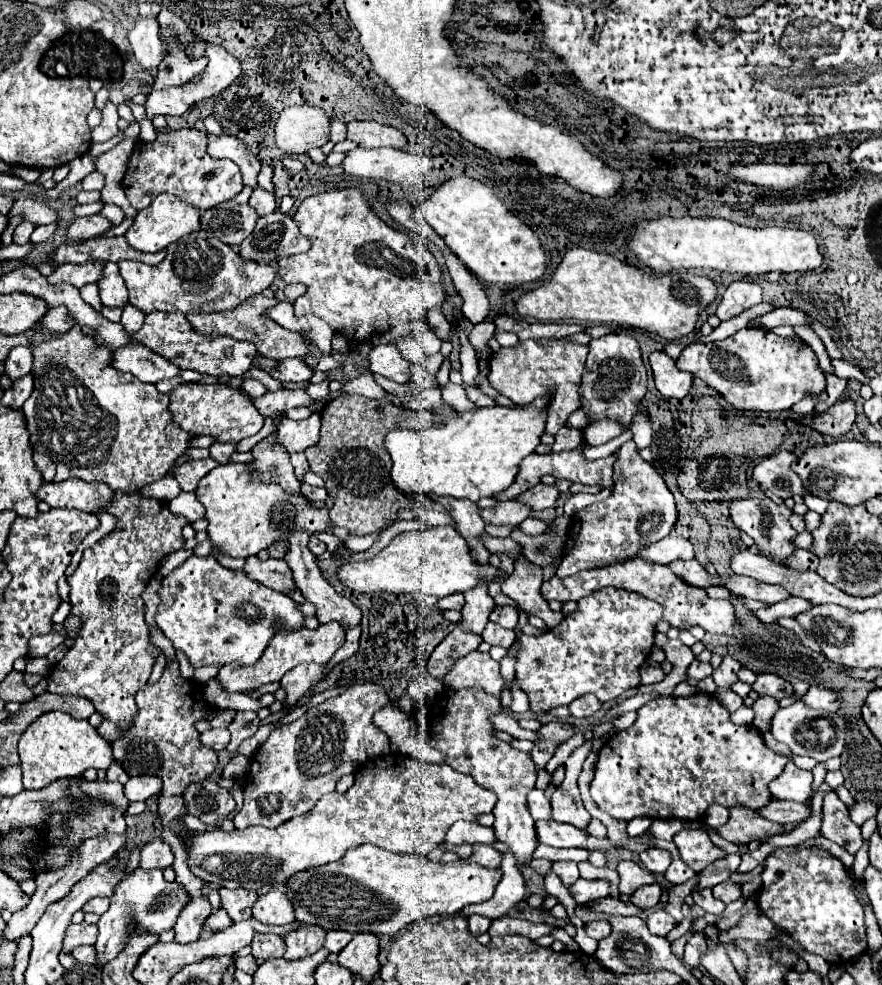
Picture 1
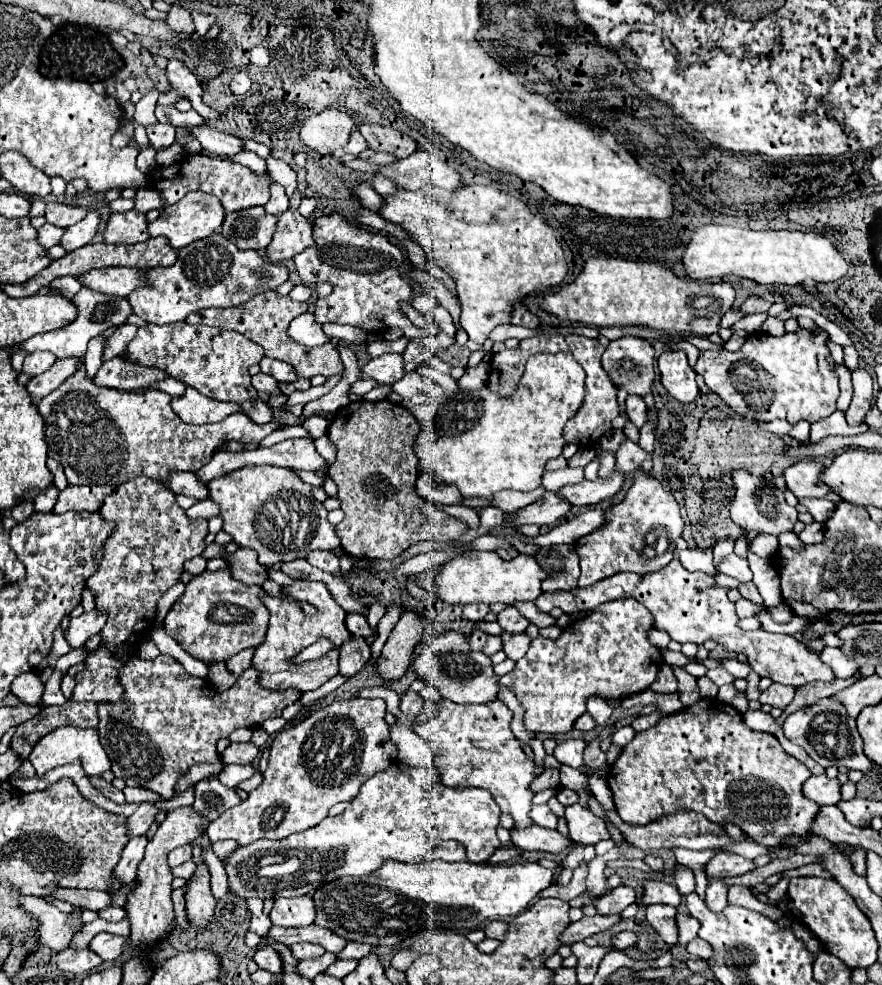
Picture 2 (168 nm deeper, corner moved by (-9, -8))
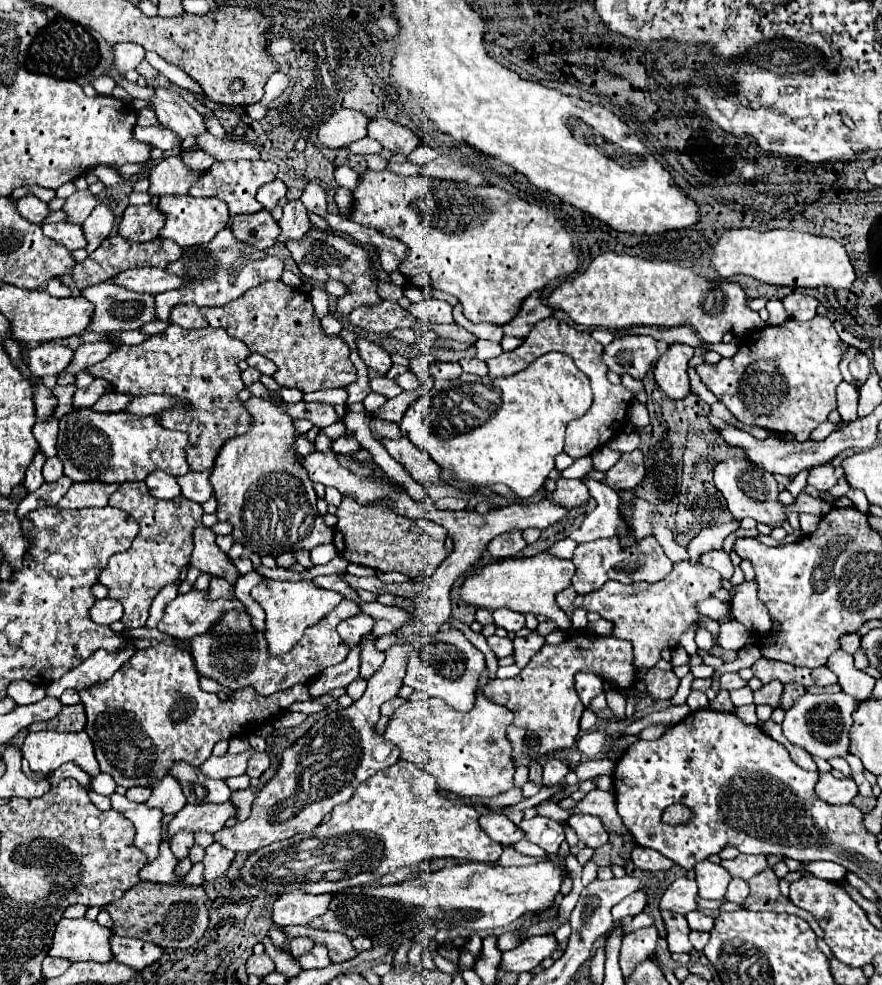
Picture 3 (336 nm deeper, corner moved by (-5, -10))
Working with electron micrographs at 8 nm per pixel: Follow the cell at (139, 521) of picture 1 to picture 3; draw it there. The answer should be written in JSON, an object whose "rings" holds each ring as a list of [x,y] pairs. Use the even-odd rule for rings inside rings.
{"rings":[[[145,482],[121,484],[119,490],[109,498],[109,504],[113,508],[123,508],[125,512],[129,512],[141,526],[141,532],[137,534],[129,550],[113,554],[109,558],[107,568],[99,576],[99,582],[109,588],[109,598],[115,598],[125,606],[121,622],[127,628],[141,628],[149,618],[153,598],[161,592],[163,586],[173,584],[177,580],[181,568],[189,566],[189,556],[193,550],[191,530],[195,526],[201,526],[203,508],[201,504],[195,504],[183,498],[181,494],[175,500],[153,498]]]}

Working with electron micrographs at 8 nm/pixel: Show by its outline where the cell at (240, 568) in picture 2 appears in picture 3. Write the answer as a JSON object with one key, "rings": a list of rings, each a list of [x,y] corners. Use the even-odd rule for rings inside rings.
{"rings":[[[199,526],[193,530],[193,552],[191,552],[191,566],[199,568],[201,572],[221,576],[227,582],[235,582],[239,578],[237,568],[229,562],[227,554],[221,552],[215,544],[215,532],[207,526]]]}

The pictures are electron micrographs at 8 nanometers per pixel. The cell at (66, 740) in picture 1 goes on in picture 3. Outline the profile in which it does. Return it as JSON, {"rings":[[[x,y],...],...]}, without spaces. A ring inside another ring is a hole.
{"rings":[[[51,730],[49,732],[29,732],[25,736],[21,750],[23,750],[23,758],[29,762],[33,772],[51,774],[65,762],[75,762],[89,776],[97,776],[101,772],[99,762],[93,754],[93,742],[85,732],[51,732]]]}

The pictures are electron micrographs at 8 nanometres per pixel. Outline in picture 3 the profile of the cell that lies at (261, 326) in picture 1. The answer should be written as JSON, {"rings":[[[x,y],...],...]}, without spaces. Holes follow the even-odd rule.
{"rings":[[[281,280],[253,286],[243,296],[239,296],[235,302],[229,302],[227,306],[221,306],[221,308],[219,306],[201,308],[195,304],[179,304],[175,306],[175,310],[171,310],[169,320],[181,328],[223,328],[227,330],[227,334],[231,334],[233,338],[243,340],[251,352],[263,354],[277,366],[277,374],[273,376],[273,380],[283,388],[297,388],[297,390],[303,390],[303,394],[307,394],[307,392],[317,392],[325,388],[345,388],[357,380],[357,370],[353,362],[349,360],[351,350],[343,342],[343,338],[327,336],[321,328],[321,320],[315,316],[311,296],[307,292],[303,294],[301,288],[285,286]]]}

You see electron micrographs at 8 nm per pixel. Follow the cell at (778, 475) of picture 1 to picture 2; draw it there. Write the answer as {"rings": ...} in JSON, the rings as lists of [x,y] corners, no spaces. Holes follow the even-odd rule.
{"rings":[[[801,460],[785,468],[783,478],[787,482],[787,488],[797,498],[823,498],[829,492],[829,488],[819,480],[821,472],[823,472],[821,462]]]}

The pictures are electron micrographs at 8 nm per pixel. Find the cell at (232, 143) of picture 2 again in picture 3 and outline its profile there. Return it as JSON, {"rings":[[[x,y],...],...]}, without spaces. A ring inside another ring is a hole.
{"rings":[[[155,88],[155,94],[149,100],[149,104],[159,124],[177,132],[181,140],[185,140],[187,136],[199,136],[205,132],[203,116],[197,110],[193,110],[183,100],[181,94],[165,90],[165,88]]]}

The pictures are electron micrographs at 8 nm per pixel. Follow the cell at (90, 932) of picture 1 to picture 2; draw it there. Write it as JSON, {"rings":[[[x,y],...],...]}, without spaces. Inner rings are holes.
{"rings":[[[99,932],[89,948],[101,956],[103,960],[115,960],[121,952],[123,952],[123,944],[125,944],[125,938],[123,936],[115,936],[115,934],[109,934],[109,932]]]}

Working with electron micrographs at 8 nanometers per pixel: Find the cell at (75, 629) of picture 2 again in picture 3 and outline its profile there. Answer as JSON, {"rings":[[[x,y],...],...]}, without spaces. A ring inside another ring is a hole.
{"rings":[[[105,598],[97,600],[95,606],[91,608],[91,620],[97,624],[113,624],[123,618],[123,606],[119,600]]]}

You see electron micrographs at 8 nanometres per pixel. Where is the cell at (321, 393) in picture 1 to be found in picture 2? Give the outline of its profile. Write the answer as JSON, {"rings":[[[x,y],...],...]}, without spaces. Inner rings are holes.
{"rings":[[[383,354],[379,358],[369,360],[367,366],[363,366],[361,370],[361,378],[373,378],[377,382],[385,382],[385,384],[393,384],[397,380],[401,380],[405,376],[405,364],[403,364],[403,356],[401,354]]]}

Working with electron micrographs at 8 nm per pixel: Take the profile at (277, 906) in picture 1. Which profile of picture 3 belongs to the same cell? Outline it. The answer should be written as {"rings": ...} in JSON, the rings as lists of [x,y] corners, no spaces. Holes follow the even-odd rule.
{"rings":[[[295,890],[291,894],[281,894],[273,904],[273,922],[277,926],[291,926],[291,924],[307,924],[311,918],[317,918],[327,912],[333,894],[309,894],[305,890]]]}

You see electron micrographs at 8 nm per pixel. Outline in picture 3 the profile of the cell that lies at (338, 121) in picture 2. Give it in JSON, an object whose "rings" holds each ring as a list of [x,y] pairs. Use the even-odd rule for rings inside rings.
{"rings":[[[339,110],[321,128],[319,142],[327,148],[343,148],[367,136],[369,118],[359,110]]]}

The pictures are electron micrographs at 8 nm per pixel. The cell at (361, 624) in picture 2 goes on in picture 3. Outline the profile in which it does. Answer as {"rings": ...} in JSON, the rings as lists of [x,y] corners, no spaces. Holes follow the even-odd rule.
{"rings":[[[365,636],[361,640],[363,646],[361,646],[361,670],[359,670],[359,678],[365,678],[365,680],[369,680],[375,674],[375,670],[381,668],[383,660],[385,660],[385,654],[377,652],[373,642],[375,642],[373,636]]]}

